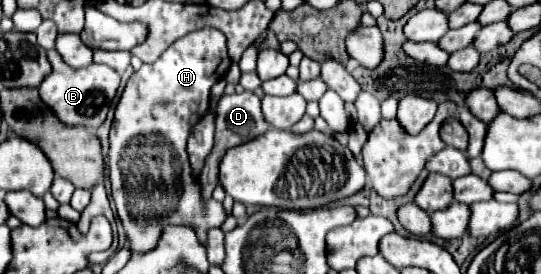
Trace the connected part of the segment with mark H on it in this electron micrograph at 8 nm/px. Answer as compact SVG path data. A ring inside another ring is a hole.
M201 28L173 42L157 62L143 64L141 70L137 70L129 78L121 94L121 100L115 108L115 120L109 132L109 142L111 142L109 178L113 186L113 200L117 206L117 214L125 226L127 242L133 252L153 250L157 246L157 240L161 238L161 228L167 224L193 226L201 244L205 244L207 230L221 226L225 222L227 212L221 202L201 200L201 186L195 178L189 176L191 166L189 166L185 146L187 146L189 130L209 110L211 86L227 74L229 66L231 66L231 60L227 56L223 32L215 28Z

